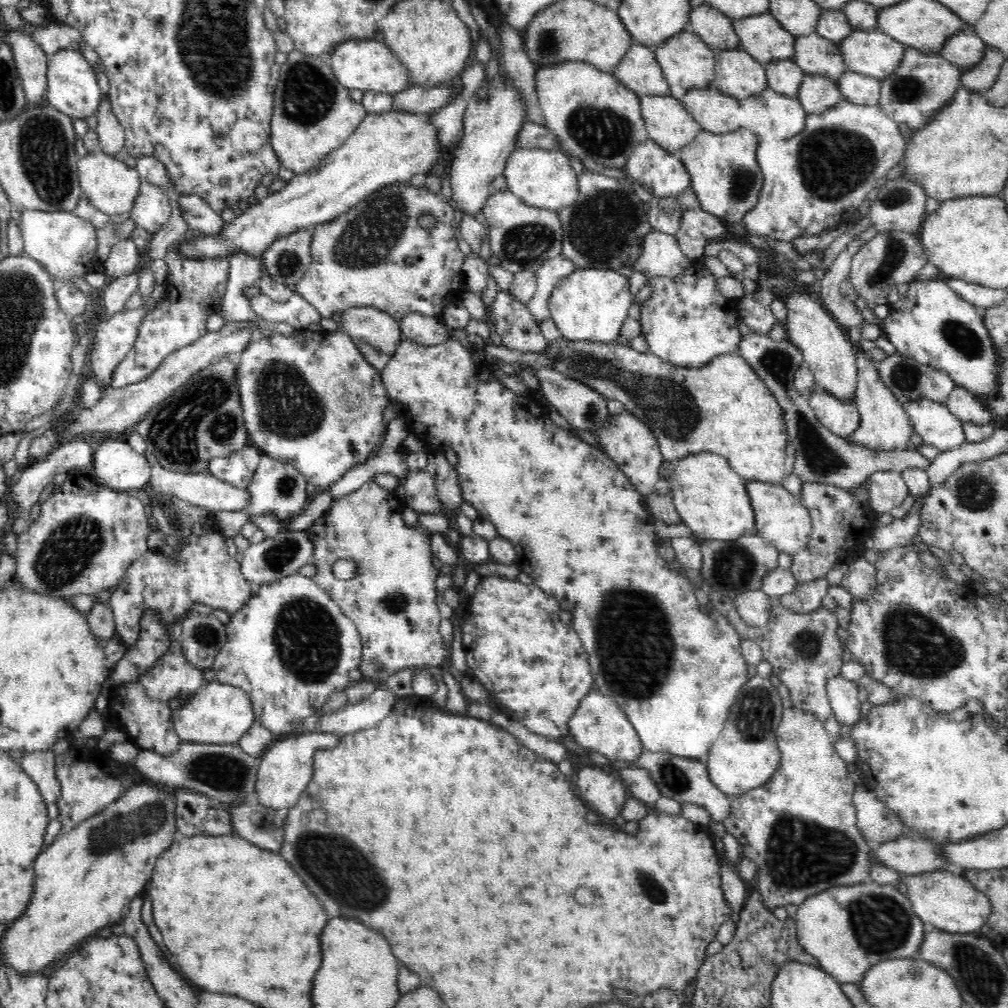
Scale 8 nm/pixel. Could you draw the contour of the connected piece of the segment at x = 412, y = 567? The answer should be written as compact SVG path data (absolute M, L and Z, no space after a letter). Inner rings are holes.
M373 479L361 482L356 491L344 494L342 498L334 498L332 508L324 518L314 520L308 528L312 544L311 562L317 566L317 573L312 577L328 595L332 597L338 608L344 613L356 628L360 630L361 641L364 642L360 669L363 679L385 681L390 675L410 667L424 668L426 666L440 667L449 657L450 647L438 633L440 626L440 610L436 603L436 579L438 570L432 561L428 534L418 528L406 528L400 516L402 504L394 496L394 492L378 486ZM336 560L351 560L356 565L355 575L348 580L340 580L332 575L332 566Z

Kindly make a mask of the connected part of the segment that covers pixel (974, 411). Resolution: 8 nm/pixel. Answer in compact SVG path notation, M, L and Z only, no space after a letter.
M955 386L945 403L961 422L990 424L996 417L982 399L962 387Z

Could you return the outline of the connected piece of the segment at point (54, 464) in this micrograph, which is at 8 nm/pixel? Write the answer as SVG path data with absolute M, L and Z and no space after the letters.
M79 438L77 441L71 441L64 445L55 445L53 450L46 457L23 470L18 482L9 487L7 498L10 499L10 501L13 500L16 508L18 508L14 514L10 512L12 520L14 518L30 519L32 504L39 502L40 494L42 494L44 486L50 484L56 474L62 474L62 472L68 473L69 470L75 468L90 467L93 460L93 450L90 444L93 444L93 442Z

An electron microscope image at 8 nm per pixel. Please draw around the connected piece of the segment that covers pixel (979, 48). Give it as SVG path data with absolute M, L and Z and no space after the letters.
M966 26L956 37L946 41L938 54L964 72L982 60L985 46L973 28Z

